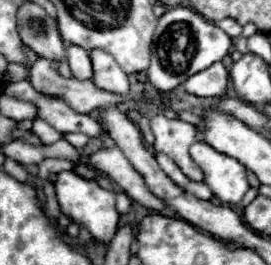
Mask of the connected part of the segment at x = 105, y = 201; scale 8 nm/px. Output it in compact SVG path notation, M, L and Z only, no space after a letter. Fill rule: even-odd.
M61 172L57 174L57 180L55 180L55 194L57 194L61 212L69 216L75 224L85 226L91 232L93 240L107 248L119 224L119 212L115 210L115 192L101 188L97 180L85 180L75 172Z

